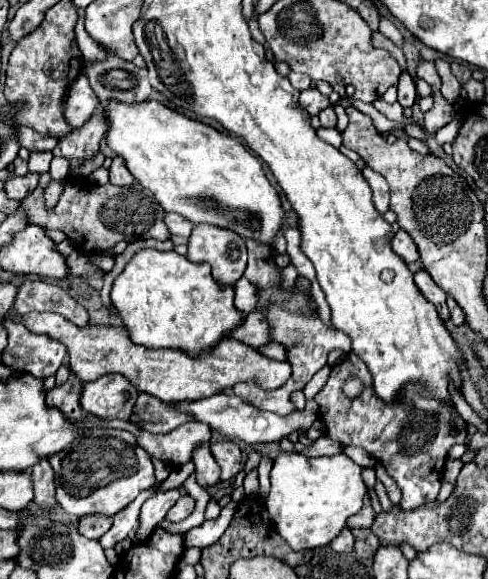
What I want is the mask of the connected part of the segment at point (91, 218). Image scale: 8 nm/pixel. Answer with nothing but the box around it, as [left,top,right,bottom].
[21,173,171,251]

